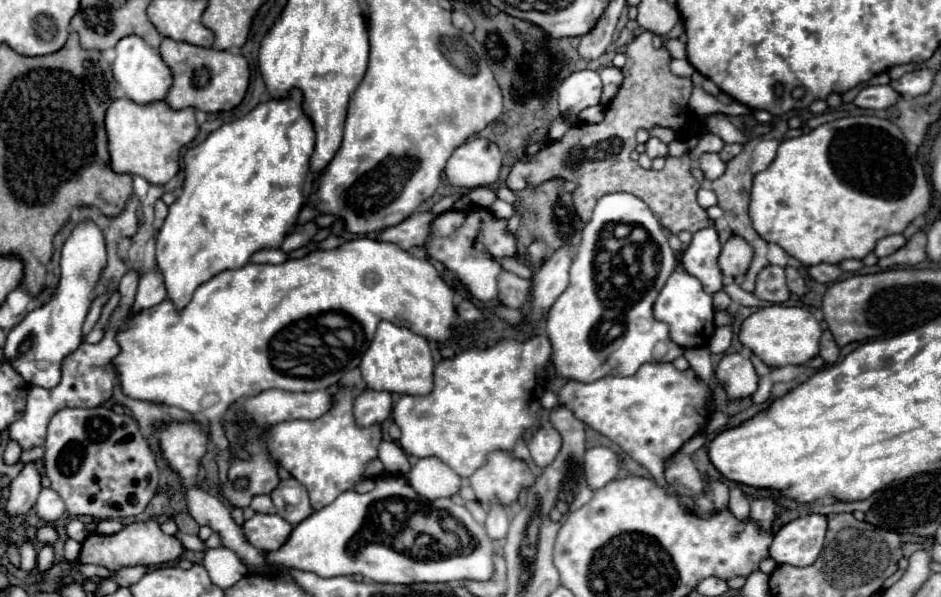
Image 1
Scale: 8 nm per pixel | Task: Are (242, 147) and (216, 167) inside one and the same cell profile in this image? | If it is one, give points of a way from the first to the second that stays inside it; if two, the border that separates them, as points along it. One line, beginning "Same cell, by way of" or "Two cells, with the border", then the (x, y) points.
Same cell, by way of (227, 164)

